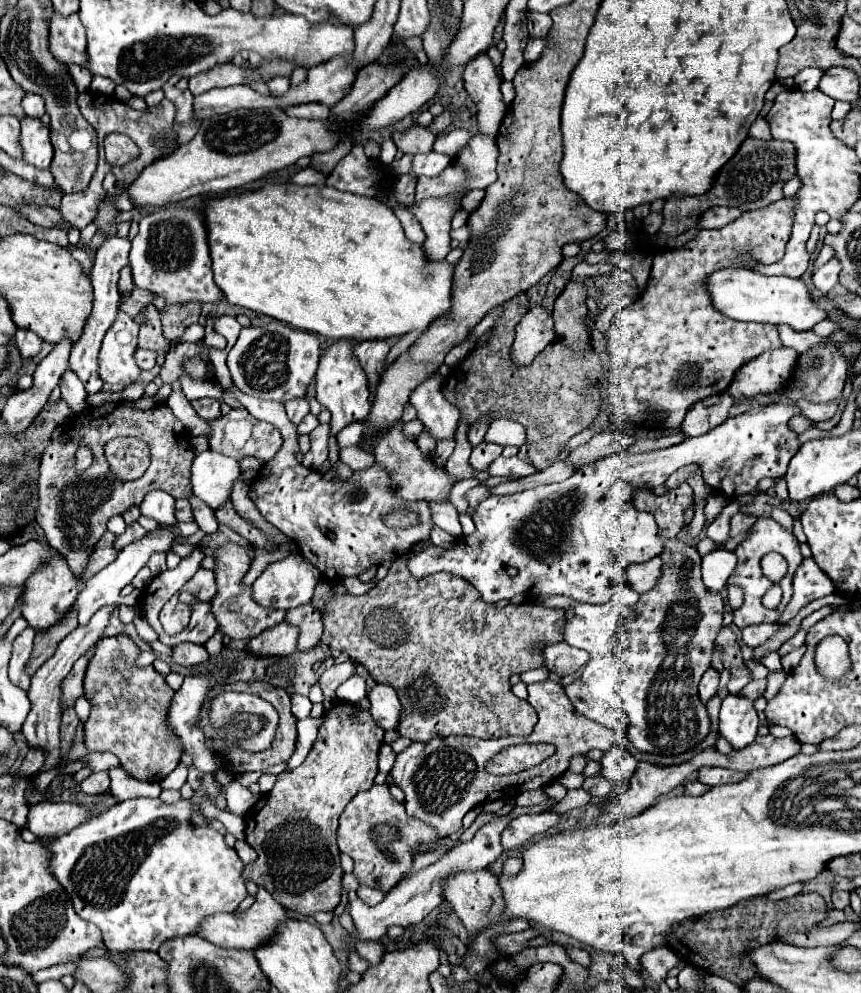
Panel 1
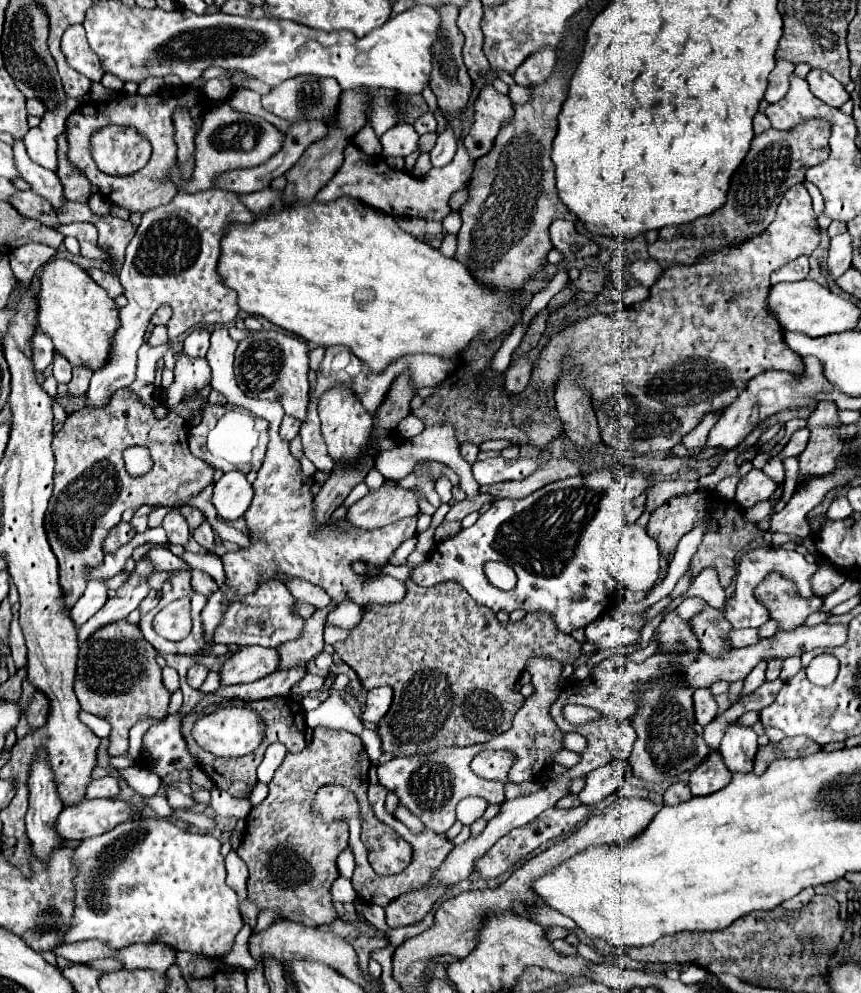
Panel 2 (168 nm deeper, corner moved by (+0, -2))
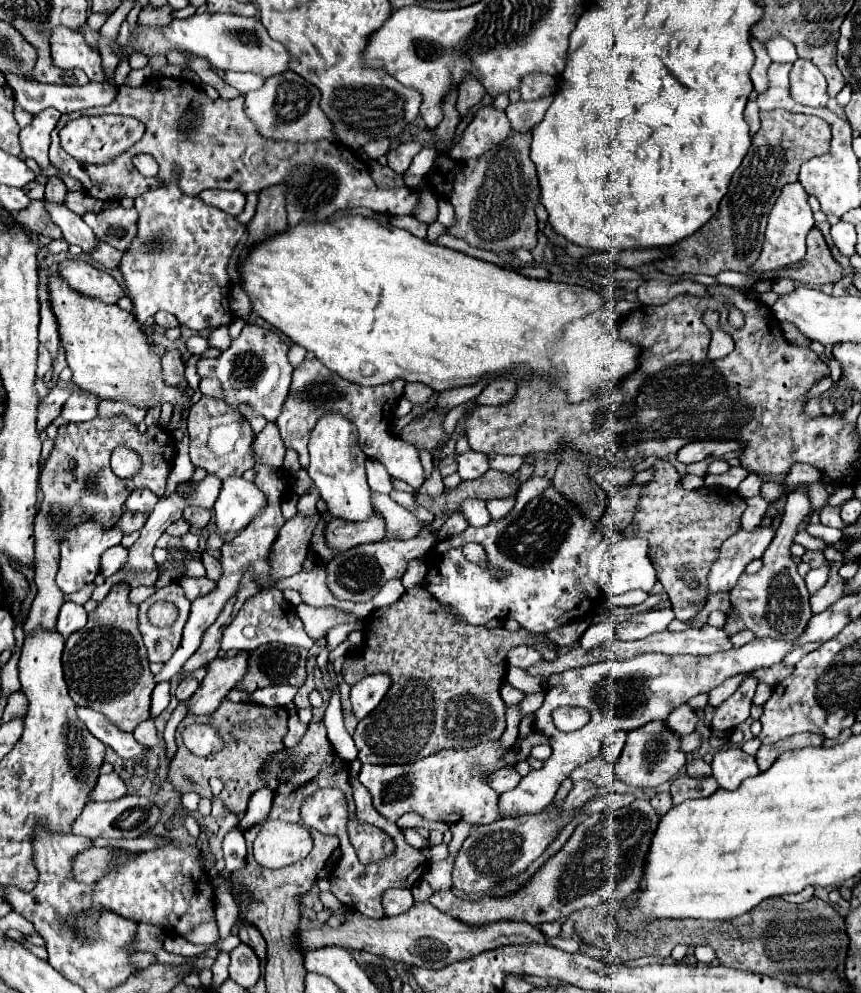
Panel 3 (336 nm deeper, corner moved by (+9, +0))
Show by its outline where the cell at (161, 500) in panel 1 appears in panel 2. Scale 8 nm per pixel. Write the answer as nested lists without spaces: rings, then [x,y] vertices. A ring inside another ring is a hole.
[[[173,510],[173,512],[169,512],[169,514],[165,516],[163,528],[165,528],[167,538],[169,538],[171,544],[181,544],[181,546],[185,546],[185,542],[187,542],[187,538],[190,536],[190,529],[189,526],[187,526],[187,520],[185,520],[177,510]]]

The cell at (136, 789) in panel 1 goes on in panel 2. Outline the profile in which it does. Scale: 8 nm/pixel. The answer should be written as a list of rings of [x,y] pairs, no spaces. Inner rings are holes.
[[[151,796],[151,798],[147,798],[147,804],[157,812],[157,816],[171,818],[171,806],[169,806],[167,798],[163,798],[163,796]]]

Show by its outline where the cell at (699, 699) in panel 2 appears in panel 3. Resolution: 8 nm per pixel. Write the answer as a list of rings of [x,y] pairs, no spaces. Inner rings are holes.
[[[688,704],[678,706],[668,716],[668,726],[672,726],[672,730],[676,730],[676,734],[680,734],[680,736],[686,736],[686,734],[694,732],[696,726],[698,726],[696,710],[692,710]]]

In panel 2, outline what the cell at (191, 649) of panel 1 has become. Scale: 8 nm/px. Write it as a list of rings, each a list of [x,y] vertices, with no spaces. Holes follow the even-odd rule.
[[[195,664],[195,666],[191,666],[189,672],[187,672],[187,684],[189,684],[191,688],[197,690],[197,688],[205,682],[207,674],[209,674],[209,670],[207,670],[203,664]]]

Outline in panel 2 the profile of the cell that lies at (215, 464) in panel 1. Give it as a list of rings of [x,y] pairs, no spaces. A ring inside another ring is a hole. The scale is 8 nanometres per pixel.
[[[227,472],[215,482],[213,504],[223,520],[241,518],[253,500],[253,488],[243,472]]]

